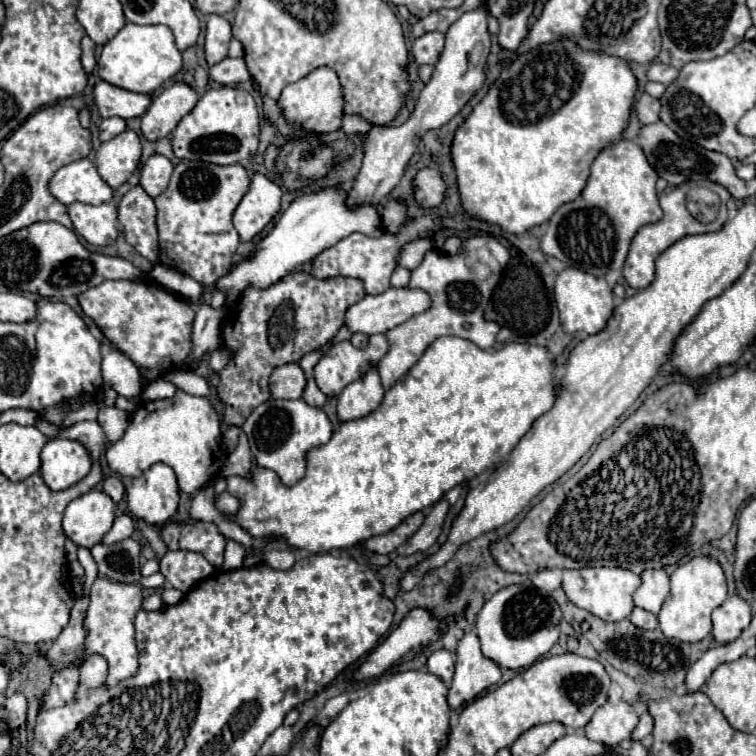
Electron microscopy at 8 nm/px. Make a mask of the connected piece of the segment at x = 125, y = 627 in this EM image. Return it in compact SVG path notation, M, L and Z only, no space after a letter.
M97 577L91 585L91 603L87 609L87 619L85 619L85 629L87 629L85 653L87 657L99 653L107 659L109 663L107 685L109 687L137 673L137 649L135 649L133 621L135 621L137 611L141 609L141 601L143 601L143 591L137 585L125 585L125 583L109 581L103 577Z

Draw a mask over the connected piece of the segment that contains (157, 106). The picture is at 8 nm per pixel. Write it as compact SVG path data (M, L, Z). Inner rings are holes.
M173 83L153 99L151 107L141 117L141 133L147 141L155 143L167 137L183 115L187 115L197 103L197 93L185 83Z

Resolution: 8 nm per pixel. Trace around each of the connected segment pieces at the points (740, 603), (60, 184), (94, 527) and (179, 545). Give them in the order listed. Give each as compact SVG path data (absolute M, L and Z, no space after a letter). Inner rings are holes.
M733 595L729 597L721 607L713 611L713 637L717 643L731 643L735 641L741 631L751 621L751 609L749 603L745 603L741 597Z
M79 159L61 167L51 177L49 191L63 205L71 205L75 201L89 205L113 201L113 189L99 177L95 165L89 159Z
M89 491L73 499L63 513L63 531L79 547L91 549L111 529L115 505L103 491Z
M171 521L159 527L167 549L189 549L201 553L217 571L223 569L225 537L219 533L215 523L207 521Z

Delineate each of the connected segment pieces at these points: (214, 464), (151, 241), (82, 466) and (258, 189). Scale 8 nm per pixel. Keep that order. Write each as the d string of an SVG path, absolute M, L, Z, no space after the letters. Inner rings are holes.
M179 389L171 399L141 401L123 439L111 443L105 457L109 467L123 477L139 477L153 463L165 463L173 467L179 489L183 493L195 493L209 483L225 463L225 453L219 443L221 419L211 409L209 401Z
M133 187L117 205L119 221L123 225L125 241L137 249L151 263L157 261L157 227L155 227L155 203L141 189Z
M55 437L41 451L41 477L51 491L63 491L75 485L89 469L89 453L77 441Z
M251 173L249 191L233 213L233 225L241 241L251 241L279 211L281 187L261 173Z

